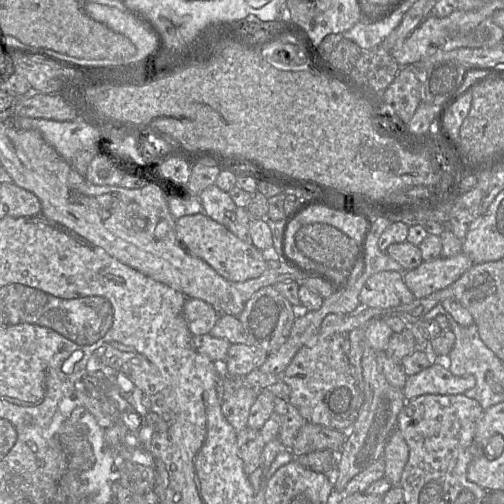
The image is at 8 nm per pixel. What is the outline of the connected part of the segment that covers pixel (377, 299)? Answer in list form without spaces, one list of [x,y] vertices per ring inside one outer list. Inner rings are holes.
[[[381,271],[370,276],[359,294],[361,305],[387,309],[411,303],[415,297],[398,271]]]

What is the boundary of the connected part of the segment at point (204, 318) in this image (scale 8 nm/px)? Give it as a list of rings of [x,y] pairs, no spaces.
[[[187,298],[183,307],[184,318],[192,335],[208,334],[215,326],[220,313],[198,298]]]

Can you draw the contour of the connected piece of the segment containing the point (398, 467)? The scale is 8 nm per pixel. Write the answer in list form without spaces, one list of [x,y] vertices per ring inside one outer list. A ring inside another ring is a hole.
[[[395,427],[384,448],[384,477],[391,483],[391,487],[400,486],[402,472],[408,461],[408,455],[407,443],[398,427]]]

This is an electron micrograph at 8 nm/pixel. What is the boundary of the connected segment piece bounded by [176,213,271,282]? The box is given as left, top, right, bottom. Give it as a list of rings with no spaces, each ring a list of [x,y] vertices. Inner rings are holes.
[[[206,214],[185,215],[176,220],[178,241],[191,254],[208,263],[219,275],[229,282],[244,282],[258,278],[265,271],[270,253],[264,253],[252,243],[247,243],[227,227]]]

